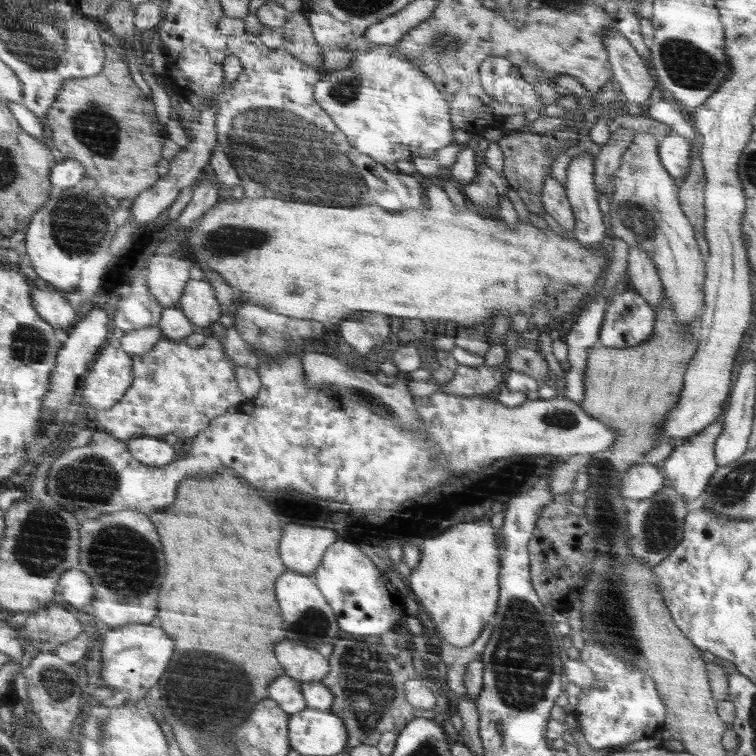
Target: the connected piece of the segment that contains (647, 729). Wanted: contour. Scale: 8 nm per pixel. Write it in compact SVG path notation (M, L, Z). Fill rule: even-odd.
M586 642L580 656L586 662L588 668L596 674L599 686L582 690L578 696L578 704L569 709L575 719L580 723L578 727L586 742L596 752L620 752L628 750L628 744L642 738L656 736L656 732L664 732L667 723L667 705L663 703L655 682L652 678L646 678L642 669L634 664L628 664L626 660L620 660L620 656L612 656L596 642Z

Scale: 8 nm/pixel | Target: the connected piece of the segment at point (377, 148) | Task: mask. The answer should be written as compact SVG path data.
M395 43L355 53L347 68L322 71L324 80L315 84L316 100L361 153L382 164L395 163L434 156L434 150L454 143L449 101Z

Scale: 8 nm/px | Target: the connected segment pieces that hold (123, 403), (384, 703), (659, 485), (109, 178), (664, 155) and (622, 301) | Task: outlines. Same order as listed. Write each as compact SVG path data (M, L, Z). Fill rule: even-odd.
M214 335L206 337L199 348L163 336L147 353L131 357L134 378L130 388L112 409L96 414L102 428L122 441L144 436L165 438L168 434L195 438L230 406L244 400L236 386L234 362L224 354L222 342Z
M352 635L348 636L350 636L350 638L346 638L346 636L344 636L341 637L342 640L337 640L334 642L333 644L334 654L328 657L328 660L331 660L332 668L331 671L328 672L326 678L324 678L321 681L330 691L332 691L332 693L334 693L334 702L332 706L329 708L329 710L332 711L333 713L337 713L340 717L343 717L343 720L346 722L347 731L350 733L350 738L348 739L347 748L354 748L361 744L377 745L379 740L382 738L384 732L402 731L403 728L406 727L407 724L412 722L412 720L414 720L415 718L427 718L442 724L451 717L450 711L448 710L448 708L450 707L448 706L448 698L442 695L436 695L436 704L428 710L416 708L406 700L404 686L408 680L415 680L415 679L421 680L427 688L430 688L430 686L426 684L426 678L428 678L428 673L430 672L427 671L427 669L425 668L422 657L419 655L419 653L416 653L414 649L411 652L409 650L403 650L400 651L399 654L396 654L396 656L390 656L390 654L388 654L388 650L386 650L386 648L382 646L382 644L380 644L380 642L382 642L382 640L380 640L380 636L358 636L358 646L356 646L356 636ZM412 656L416 656L416 672L420 672L420 676L416 676L416 672L414 672L414 666L412 666Z
M638 464L620 480L620 495L628 502L652 498L664 488L666 476L659 465Z
M110 47L107 48L104 70L98 75L67 80L45 122L56 148L66 158L84 162L89 177L96 180L97 191L104 196L118 201L134 200L161 178L156 171L156 164L163 158L163 146L168 139L166 127L156 118L153 99L144 95L144 92L132 82L128 64Z
M669 132L660 139L660 162L672 178L682 178L688 174L692 160L692 145L687 137Z
M629 286L623 293L615 294L610 298L605 309L598 345L610 348L639 346L655 334L656 318L655 309L648 300Z

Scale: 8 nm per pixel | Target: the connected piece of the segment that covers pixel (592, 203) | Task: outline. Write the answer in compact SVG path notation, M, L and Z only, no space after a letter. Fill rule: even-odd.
M582 152L568 162L566 168L567 200L575 213L574 237L584 247L596 249L602 244L606 230L594 187L594 156Z

